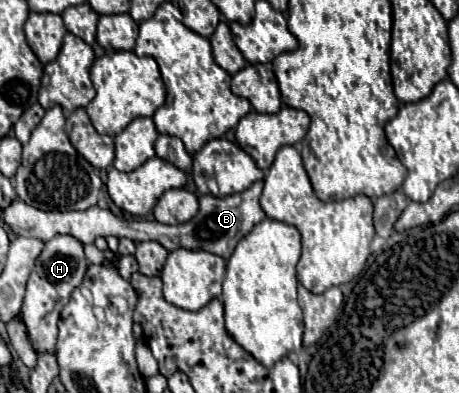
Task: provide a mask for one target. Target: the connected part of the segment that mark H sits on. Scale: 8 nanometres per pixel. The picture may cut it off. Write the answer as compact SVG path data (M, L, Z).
M55 236L45 242L45 250L37 258L37 264L27 282L27 294L21 308L21 318L27 326L29 340L37 352L53 352L57 340L57 318L61 308L67 304L69 294L83 280L87 260L83 254L83 244L73 240L73 236Z

